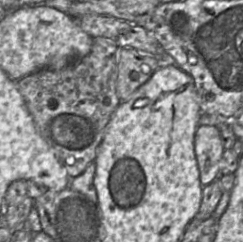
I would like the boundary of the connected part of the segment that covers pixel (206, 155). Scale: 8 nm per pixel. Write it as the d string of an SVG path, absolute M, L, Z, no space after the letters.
M200 124L197 127L194 151L202 186L216 181L220 176L219 162L224 150L220 132L216 126Z

